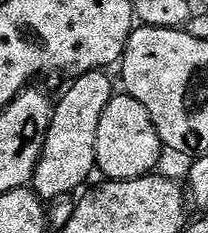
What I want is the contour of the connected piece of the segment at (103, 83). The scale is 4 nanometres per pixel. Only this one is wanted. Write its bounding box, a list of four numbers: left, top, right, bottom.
[31,70,115,200]

